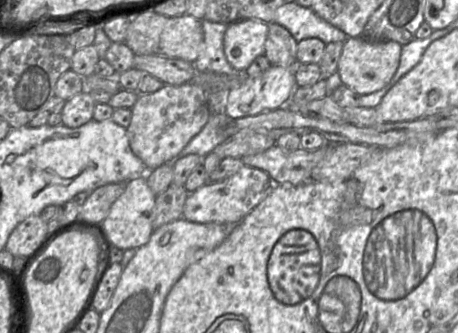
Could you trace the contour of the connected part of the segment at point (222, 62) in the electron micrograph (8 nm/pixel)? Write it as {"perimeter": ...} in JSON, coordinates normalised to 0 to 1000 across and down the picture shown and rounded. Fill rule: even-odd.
{"perimeter":[[[441,57],[443,150],[421,186],[430,216],[469,216],[493,225],[533,219],[515,216],[489,162],[487,114],[498,75]]]}

